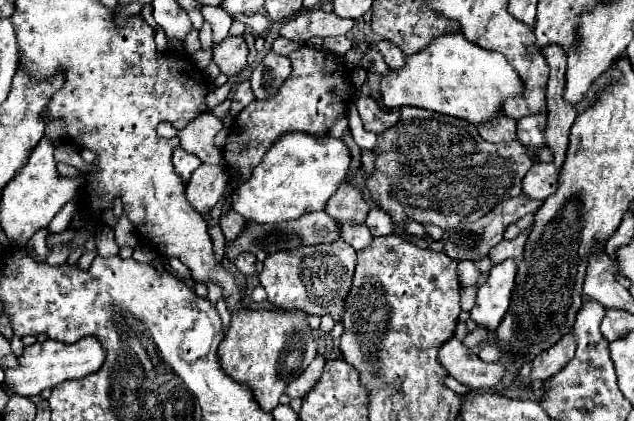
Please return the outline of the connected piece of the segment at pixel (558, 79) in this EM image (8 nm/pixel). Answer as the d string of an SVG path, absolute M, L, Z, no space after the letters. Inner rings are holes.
M550 46L544 58L550 66L550 80L548 80L548 94L546 94L546 102L548 102L546 142L548 142L548 148L554 152L554 164L560 168L564 164L564 156L568 150L568 134L574 124L576 110L562 96L566 86L566 80L564 80L566 54L562 54L558 46Z

